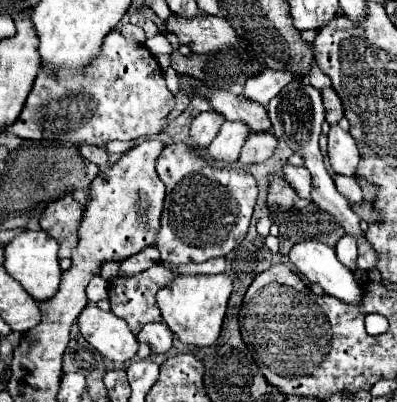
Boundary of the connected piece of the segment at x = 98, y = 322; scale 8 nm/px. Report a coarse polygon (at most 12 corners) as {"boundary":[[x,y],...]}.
{"boundary":[[87,304],[79,330],[105,358],[127,362],[139,342],[127,322]]}

